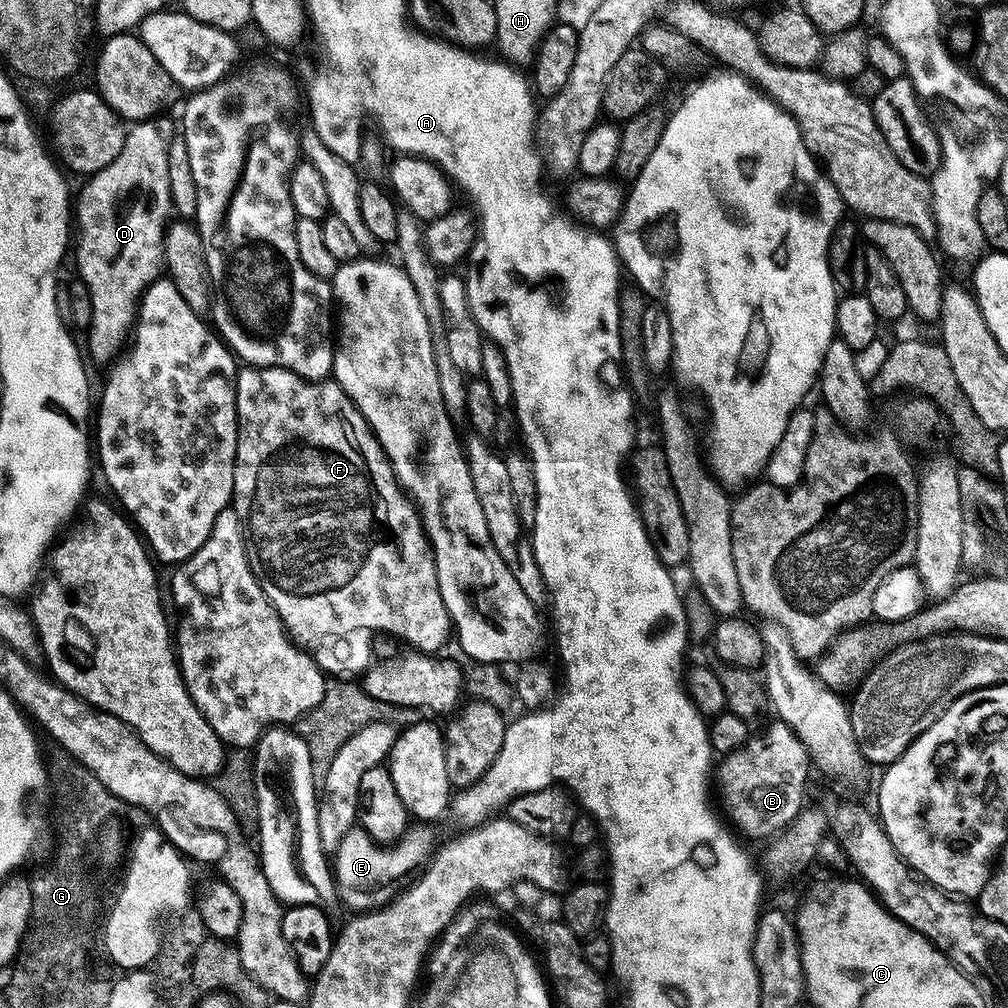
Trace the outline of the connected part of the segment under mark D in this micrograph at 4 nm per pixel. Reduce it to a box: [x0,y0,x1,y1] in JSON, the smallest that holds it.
[74,114,178,362]

